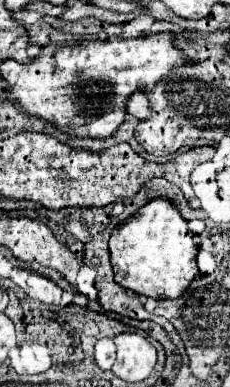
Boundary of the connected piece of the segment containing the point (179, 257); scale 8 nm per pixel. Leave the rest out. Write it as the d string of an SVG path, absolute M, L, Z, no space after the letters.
M164 197L140 207L110 235L110 259L116 283L146 297L180 297L192 279L200 275L196 255L198 247L194 249L194 233L188 229L188 221L180 215L178 207Z

